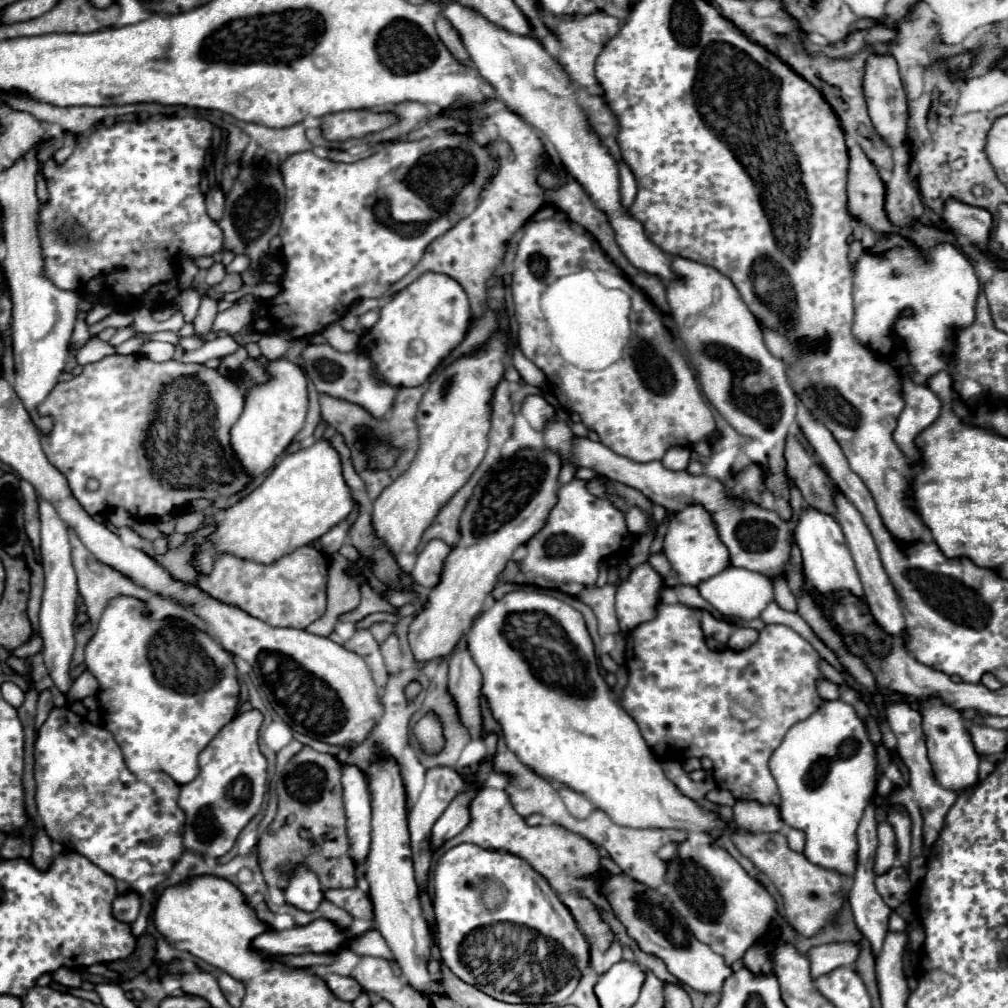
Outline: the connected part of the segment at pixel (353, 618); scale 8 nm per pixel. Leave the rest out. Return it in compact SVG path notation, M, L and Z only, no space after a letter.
M365 582L363 586L361 586L361 604L355 608L355 610L351 610L351 612L345 612L345 614L341 614L339 618L337 618L337 622L359 622L361 618L365 618L367 614L373 614L373 612L391 612L391 614L395 614L397 612L397 608L393 608L391 604L387 604L385 600L381 600L381 596L379 594L375 594L373 590L371 590L371 586Z

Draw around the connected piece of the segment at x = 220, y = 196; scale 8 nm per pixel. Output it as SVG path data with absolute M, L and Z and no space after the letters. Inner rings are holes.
M219 184L213 186L213 188L207 192L205 202L207 202L207 212L209 212L209 216L211 216L215 222L219 222L221 216L223 216L223 202L225 202L225 194L223 194L223 190L221 190Z

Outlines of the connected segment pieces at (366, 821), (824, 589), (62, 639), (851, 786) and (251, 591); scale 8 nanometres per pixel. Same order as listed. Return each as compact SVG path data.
M341 764L343 804L347 812L349 856L355 864L363 864L371 842L371 798L365 774L353 764Z
M805 508L797 520L795 540L797 540L801 554L803 554L805 576L821 594L831 596L831 592L835 592L835 590L849 590L851 594L863 598L859 574L853 564L851 552L847 550L845 536L841 532L841 526L837 524L837 520L831 514L819 512L815 508Z
M41 500L39 502L39 514L41 514L41 560L43 560L43 568L45 568L45 590L43 590L43 600L41 600L41 612L39 612L39 630L41 630L41 638L45 642L43 646L43 658L45 658L45 666L49 670L49 676L53 678L55 686L67 694L69 686L71 686L71 678L69 678L69 662L73 656L73 634L75 634L75 606L77 606L77 578L75 578L75 570L71 564L71 546L69 546L69 536L67 536L67 526L65 522L59 518L59 514L55 512L55 508Z
M827 700L823 702L809 718L797 722L787 736L783 738L781 746L775 750L771 762L773 778L781 792L781 818L791 828L803 830L807 836L805 842L805 856L809 862L833 870L841 876L853 878L857 868L857 824L863 816L863 810L871 796L875 794L875 780L877 780L877 758L875 746L871 744L863 722L857 718L853 706L841 700Z
M301 546L269 566L237 558L233 554L221 554L221 558L213 562L213 570L209 574L197 574L197 586L213 598L235 604L271 626L305 628L321 618L327 608L327 572L329 560L323 552L319 554L315 546Z

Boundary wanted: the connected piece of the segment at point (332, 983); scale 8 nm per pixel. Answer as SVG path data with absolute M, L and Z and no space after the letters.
M329 972L329 974L325 974L325 982L337 998L347 1000L347 1002L353 1002L361 992L361 986L357 986L357 980L351 976L341 976L341 974Z

